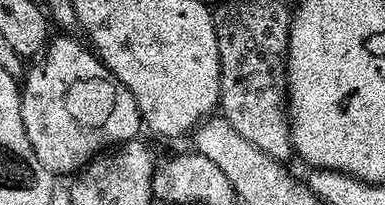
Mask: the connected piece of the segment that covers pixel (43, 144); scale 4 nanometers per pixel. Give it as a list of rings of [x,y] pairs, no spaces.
[[[55,35],[48,40],[41,59],[26,70],[21,81],[21,119],[33,152],[53,175],[74,175],[93,157],[124,141],[140,136],[141,118],[137,99],[108,72],[98,56],[82,40]]]

